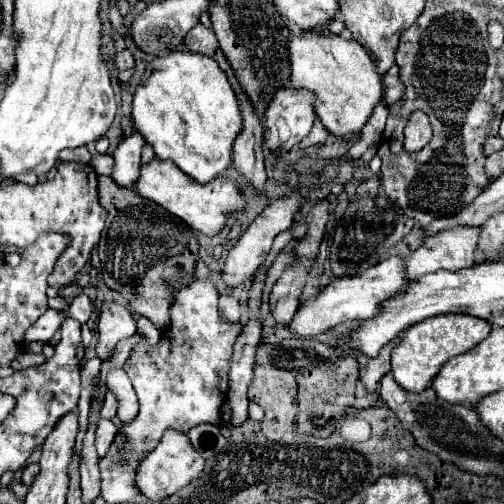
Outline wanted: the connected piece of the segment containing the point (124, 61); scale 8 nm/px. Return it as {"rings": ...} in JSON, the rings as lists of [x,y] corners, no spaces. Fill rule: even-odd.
{"rings":[[[123,49],[123,51],[113,55],[113,65],[117,69],[133,69],[135,67],[135,59],[133,59],[133,55],[127,49]]]}

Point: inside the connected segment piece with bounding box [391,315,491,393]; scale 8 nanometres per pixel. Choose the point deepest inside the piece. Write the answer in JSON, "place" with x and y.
{"place":[425,348]}

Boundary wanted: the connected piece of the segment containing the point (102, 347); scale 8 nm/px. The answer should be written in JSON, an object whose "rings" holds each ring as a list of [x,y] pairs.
{"rings":[[[105,301],[101,305],[99,323],[97,323],[99,331],[99,339],[95,343],[97,357],[101,361],[107,361],[113,355],[115,345],[123,337],[131,337],[137,331],[135,323],[137,323],[135,315],[125,305],[119,305],[115,301]]]}

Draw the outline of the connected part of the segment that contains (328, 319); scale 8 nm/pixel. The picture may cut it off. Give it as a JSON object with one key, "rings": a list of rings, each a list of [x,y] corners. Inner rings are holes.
{"rings":[[[389,257],[353,277],[335,279],[325,289],[321,289],[315,297],[305,299],[297,309],[293,321],[287,325],[287,329],[297,337],[307,339],[307,337],[317,337],[345,321],[365,321],[369,317],[375,317],[375,313],[379,313],[381,301],[393,297],[395,293],[403,293],[407,285],[409,279],[405,279],[403,261],[399,257]]]}

